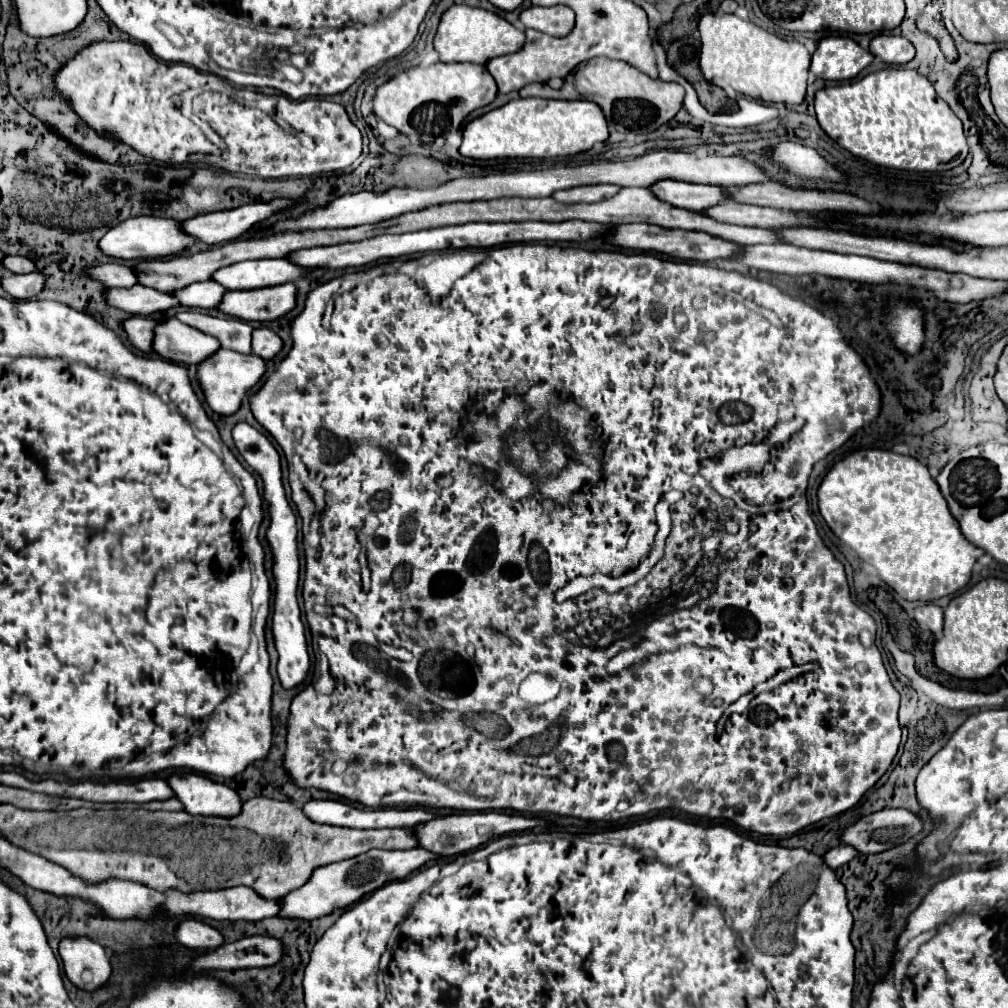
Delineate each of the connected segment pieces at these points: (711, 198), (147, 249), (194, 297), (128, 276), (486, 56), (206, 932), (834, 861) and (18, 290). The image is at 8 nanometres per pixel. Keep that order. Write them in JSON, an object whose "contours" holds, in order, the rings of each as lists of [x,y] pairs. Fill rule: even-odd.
{"contours":[[[[658,180],[650,186],[650,190],[662,202],[672,204],[676,208],[690,208],[694,212],[720,204],[724,200],[724,194],[728,192],[722,186],[704,186],[678,180]]],[[[138,216],[138,218],[128,218],[124,222],[120,222],[118,226],[110,228],[104,234],[104,238],[98,242],[98,246],[100,246],[102,252],[106,252],[112,258],[122,258],[122,260],[154,260],[154,258],[178,256],[186,248],[190,248],[194,242],[196,242],[196,238],[186,234],[178,220],[156,218],[156,216]]],[[[214,280],[196,282],[190,284],[188,288],[182,288],[180,292],[174,292],[174,296],[178,296],[182,306],[196,306],[196,308],[218,308],[224,294],[226,288],[222,288],[222,284],[216,284]]],[[[108,262],[108,264],[100,264],[96,268],[86,268],[86,272],[92,276],[100,276],[100,280],[104,280],[104,284],[108,284],[108,288],[132,288],[138,284],[138,274],[136,274],[134,266]]],[[[450,6],[442,18],[438,32],[434,36],[434,48],[442,62],[476,62],[486,64],[488,60],[504,54],[518,52],[524,46],[524,32],[514,28],[502,16],[488,12],[484,8],[472,6]]],[[[186,918],[182,920],[176,930],[174,930],[174,938],[188,946],[188,948],[196,948],[196,950],[208,950],[208,948],[218,948],[222,944],[222,934],[208,926],[202,920],[196,918]]],[[[836,846],[832,850],[828,850],[824,854],[824,862],[830,866],[830,868],[838,868],[842,864],[848,864],[852,858],[858,856],[858,850],[856,848],[850,848],[850,846]]],[[[34,272],[34,274],[8,274],[2,278],[2,286],[4,290],[18,298],[18,300],[28,300],[38,296],[44,290],[46,278],[42,272]]]]}

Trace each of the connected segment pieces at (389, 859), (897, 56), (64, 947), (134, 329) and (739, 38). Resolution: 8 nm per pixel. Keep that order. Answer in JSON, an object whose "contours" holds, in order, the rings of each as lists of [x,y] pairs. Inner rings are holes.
{"contours":[[[[412,848],[412,850],[368,850],[356,858],[350,860],[342,860],[336,864],[328,864],[324,868],[316,868],[316,872],[312,872],[314,876],[310,876],[308,884],[304,884],[302,888],[298,888],[296,892],[290,892],[288,896],[284,896],[282,902],[282,910],[278,916],[292,916],[292,918],[304,918],[304,920],[312,920],[312,918],[320,918],[330,914],[336,908],[348,908],[354,902],[366,898],[368,894],[376,892],[378,888],[382,888],[386,882],[392,880],[402,880],[406,876],[410,876],[412,872],[420,870],[428,860],[436,860],[438,854],[428,852],[424,848]]],[[[878,34],[870,42],[870,52],[886,64],[906,64],[914,58],[914,46],[904,36]]],[[[68,936],[58,946],[68,980],[84,990],[102,986],[110,976],[110,960],[100,944],[86,936]]],[[[130,316],[124,322],[124,330],[128,332],[130,342],[144,350],[150,352],[152,350],[152,340],[154,340],[154,326],[158,326],[160,322],[164,322],[162,318],[152,318],[152,316]]],[[[704,14],[698,22],[698,30],[702,40],[700,68],[710,84],[734,88],[740,94],[764,102],[802,104],[810,54],[800,42],[782,40],[748,20],[740,20],[734,14]]]]}

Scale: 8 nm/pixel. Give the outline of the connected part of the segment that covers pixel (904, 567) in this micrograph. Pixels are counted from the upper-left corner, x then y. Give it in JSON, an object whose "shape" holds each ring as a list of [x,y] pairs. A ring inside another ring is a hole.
{"shape":[[[862,448],[848,454],[824,476],[818,488],[818,508],[828,528],[864,562],[872,564],[880,578],[904,600],[932,602],[962,590],[970,580],[974,562],[984,554],[964,538],[928,468],[912,456],[900,456],[880,448]]]}

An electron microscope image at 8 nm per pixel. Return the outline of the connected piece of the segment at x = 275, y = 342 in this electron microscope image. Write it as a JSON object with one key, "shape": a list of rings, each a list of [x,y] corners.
{"shape":[[[258,328],[252,332],[252,350],[264,360],[272,360],[282,350],[282,346],[282,338],[270,328]]]}

